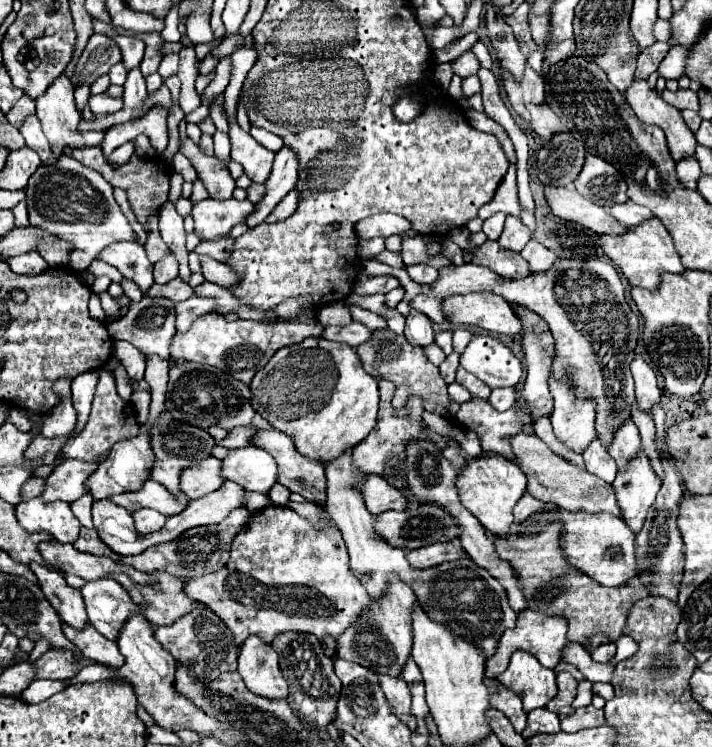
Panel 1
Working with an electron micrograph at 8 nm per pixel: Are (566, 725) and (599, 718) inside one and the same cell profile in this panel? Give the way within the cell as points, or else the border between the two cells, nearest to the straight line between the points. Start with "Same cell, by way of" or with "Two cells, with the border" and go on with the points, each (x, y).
Same cell, by way of (584, 719)

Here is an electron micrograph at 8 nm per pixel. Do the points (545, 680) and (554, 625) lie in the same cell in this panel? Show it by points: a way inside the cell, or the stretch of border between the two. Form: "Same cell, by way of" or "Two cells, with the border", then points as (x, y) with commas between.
Two cells, with the border (496, 679), (507, 670), (511, 656), (519, 650), (535, 655), (539, 659), (541, 666), (553, 669)

